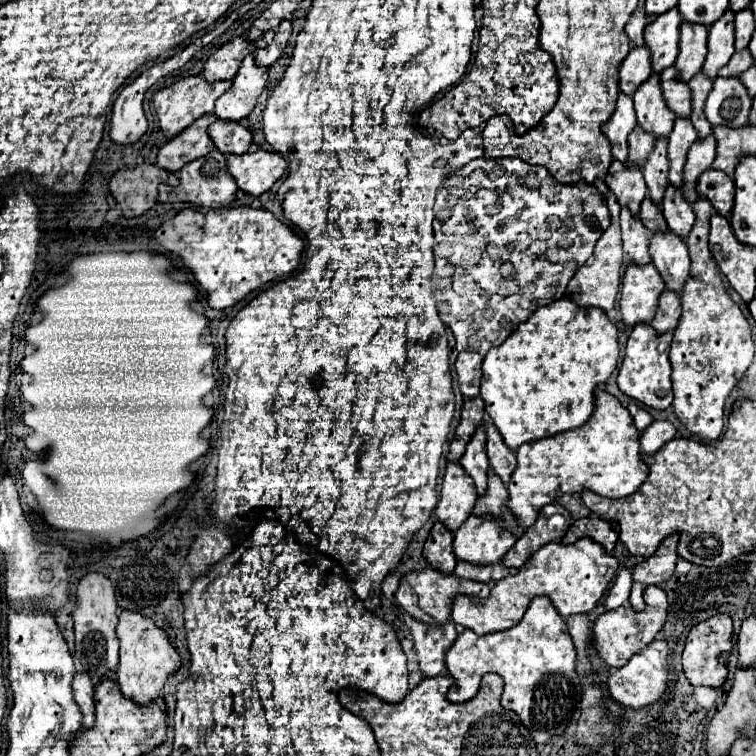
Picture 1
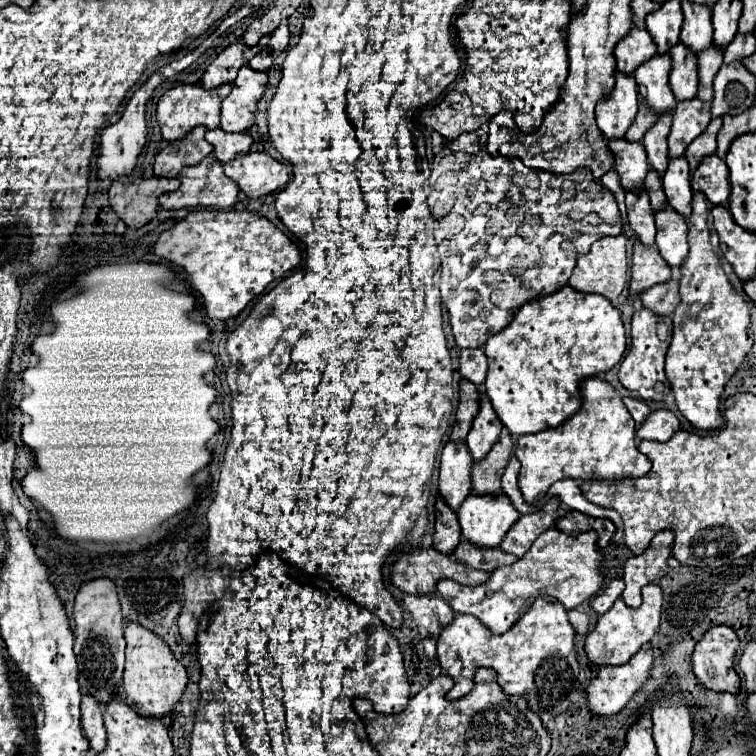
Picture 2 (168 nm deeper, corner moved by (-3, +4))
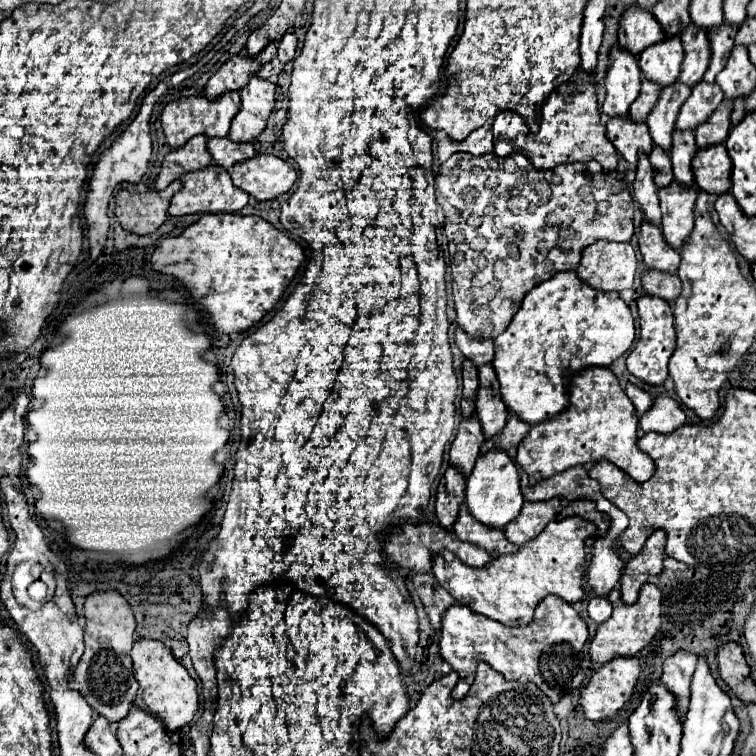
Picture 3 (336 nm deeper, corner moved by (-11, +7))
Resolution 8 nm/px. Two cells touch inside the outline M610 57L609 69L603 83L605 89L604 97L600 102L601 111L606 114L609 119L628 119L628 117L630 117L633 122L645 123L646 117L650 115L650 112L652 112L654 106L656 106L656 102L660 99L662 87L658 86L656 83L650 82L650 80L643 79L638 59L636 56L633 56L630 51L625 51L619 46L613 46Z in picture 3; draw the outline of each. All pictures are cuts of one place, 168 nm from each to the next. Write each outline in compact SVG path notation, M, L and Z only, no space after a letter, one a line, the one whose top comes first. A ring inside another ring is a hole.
M613 46L609 69L604 79L601 111L612 118L628 119L630 107L640 95L643 74L638 59L630 51Z
M642 79L640 95L630 107L629 117L633 122L645 123L646 117L650 115L656 102L660 99L661 90L662 87L658 84Z

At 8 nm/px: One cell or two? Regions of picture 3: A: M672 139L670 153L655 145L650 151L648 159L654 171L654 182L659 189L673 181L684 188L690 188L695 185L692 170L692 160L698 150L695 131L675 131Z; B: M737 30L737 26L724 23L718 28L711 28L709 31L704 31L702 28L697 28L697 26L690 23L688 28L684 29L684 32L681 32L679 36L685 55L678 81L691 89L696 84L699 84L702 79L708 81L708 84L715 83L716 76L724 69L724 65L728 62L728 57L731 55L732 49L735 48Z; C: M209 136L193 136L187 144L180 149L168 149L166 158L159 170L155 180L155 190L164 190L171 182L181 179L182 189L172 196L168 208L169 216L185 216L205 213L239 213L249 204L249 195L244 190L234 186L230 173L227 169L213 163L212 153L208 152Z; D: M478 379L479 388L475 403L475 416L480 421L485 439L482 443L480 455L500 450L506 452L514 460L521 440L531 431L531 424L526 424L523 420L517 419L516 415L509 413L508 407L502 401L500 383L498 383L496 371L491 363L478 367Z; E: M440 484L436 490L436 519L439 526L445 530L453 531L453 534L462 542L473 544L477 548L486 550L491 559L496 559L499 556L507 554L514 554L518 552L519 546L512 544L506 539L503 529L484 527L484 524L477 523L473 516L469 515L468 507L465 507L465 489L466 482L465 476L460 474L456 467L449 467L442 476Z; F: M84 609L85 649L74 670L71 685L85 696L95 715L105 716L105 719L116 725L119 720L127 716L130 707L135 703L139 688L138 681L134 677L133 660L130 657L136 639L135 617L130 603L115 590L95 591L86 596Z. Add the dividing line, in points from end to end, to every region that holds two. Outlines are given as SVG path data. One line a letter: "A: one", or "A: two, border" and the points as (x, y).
A: two, border (669, 153), (671, 167), (674, 180)
B: two, border (707, 31), (706, 37), (709, 44), (710, 58), (709, 64), (703, 73), (703, 78)
C: two, border (212, 163), (210, 162), (199, 169), (188, 171), (181, 178)
D: two, border (510, 414), (503, 428), (485, 440)
E: two, border (464, 503), (459, 507), (452, 527), (453, 530)
F: one

